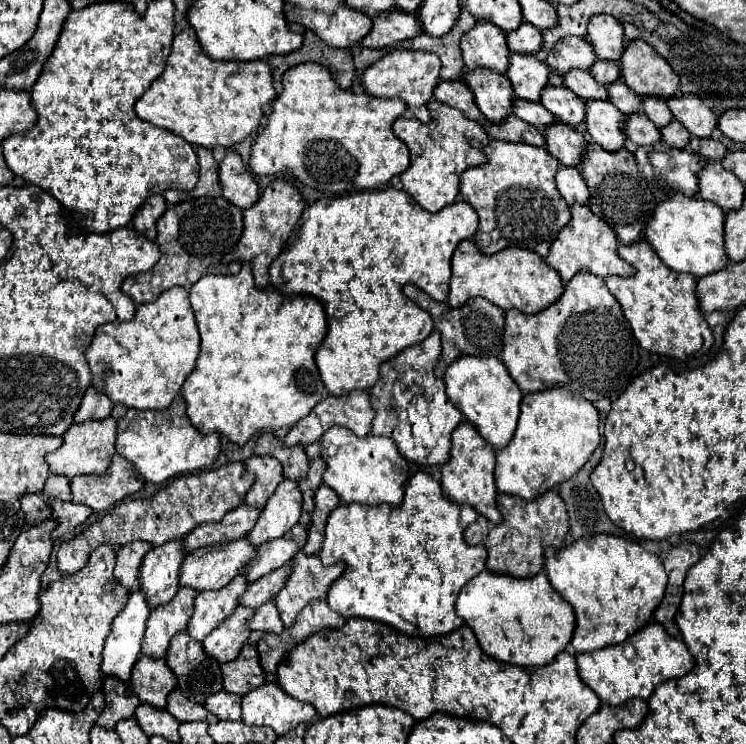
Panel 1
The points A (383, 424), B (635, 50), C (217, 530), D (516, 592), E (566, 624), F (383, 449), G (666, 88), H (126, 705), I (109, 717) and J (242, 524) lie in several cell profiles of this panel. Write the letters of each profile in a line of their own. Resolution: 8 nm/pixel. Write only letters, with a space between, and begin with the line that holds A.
A
B G
C J
D E
F
H I

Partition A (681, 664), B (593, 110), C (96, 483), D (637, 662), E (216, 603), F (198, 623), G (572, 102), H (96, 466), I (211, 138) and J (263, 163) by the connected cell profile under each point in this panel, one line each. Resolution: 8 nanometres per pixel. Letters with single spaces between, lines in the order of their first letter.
A D
B
C
E F
G
H
I
J

